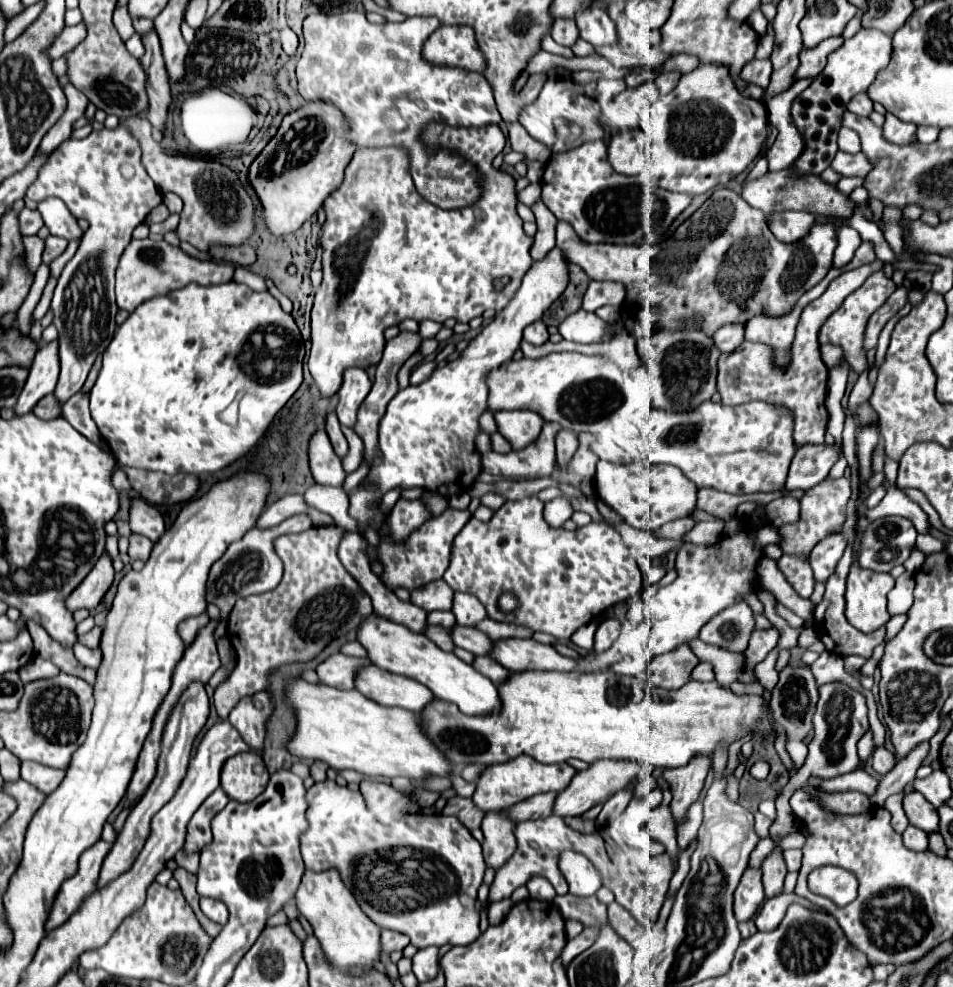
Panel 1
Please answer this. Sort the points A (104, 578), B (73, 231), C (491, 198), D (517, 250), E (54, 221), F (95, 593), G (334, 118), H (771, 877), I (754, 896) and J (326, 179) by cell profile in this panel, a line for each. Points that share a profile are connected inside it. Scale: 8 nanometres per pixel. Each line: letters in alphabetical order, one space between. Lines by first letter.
A F
B E
C D
G J
H
I

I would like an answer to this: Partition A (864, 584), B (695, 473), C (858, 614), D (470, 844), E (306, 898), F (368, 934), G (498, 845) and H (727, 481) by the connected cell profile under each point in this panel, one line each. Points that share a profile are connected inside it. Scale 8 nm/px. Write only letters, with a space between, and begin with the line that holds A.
A C
B H
D
E F
G

